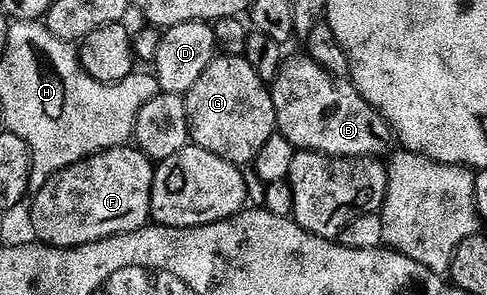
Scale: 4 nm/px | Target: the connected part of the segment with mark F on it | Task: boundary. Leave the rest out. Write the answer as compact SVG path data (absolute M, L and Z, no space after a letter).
M131 144L115 146L93 154L63 171L50 184L42 187L35 198L35 215L31 222L40 243L60 248L84 246L122 234L132 234L151 222L151 193L155 179L155 166L142 150Z

